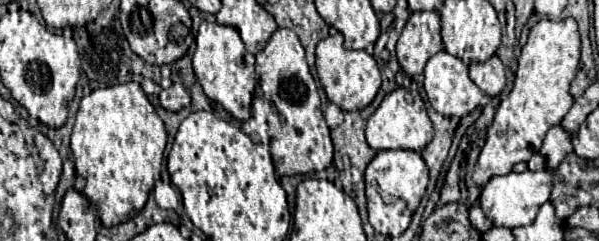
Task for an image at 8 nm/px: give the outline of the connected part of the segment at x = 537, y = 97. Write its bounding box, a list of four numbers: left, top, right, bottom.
[473,19,579,185]

